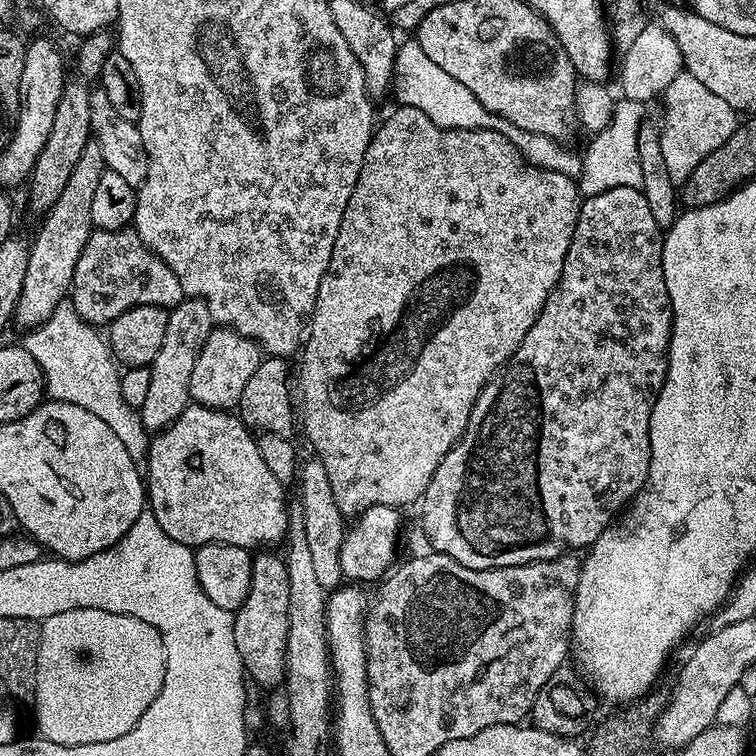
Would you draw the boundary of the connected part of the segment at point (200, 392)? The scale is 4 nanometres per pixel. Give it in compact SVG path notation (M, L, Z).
M213 327L194 364L194 374L190 376L190 397L204 408L232 410L239 405L246 382L250 382L258 370L262 359L262 349L250 338L238 334L232 328Z

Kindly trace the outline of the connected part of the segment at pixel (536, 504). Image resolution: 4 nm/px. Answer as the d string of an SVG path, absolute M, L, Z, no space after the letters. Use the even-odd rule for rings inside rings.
M618 187L614 190L606 190L597 196L589 196L580 205L580 217L574 230L574 238L570 242L570 250L566 254L564 269L560 275L560 281L556 283L556 289L550 294L550 298L545 302L544 308L540 311L540 316L534 322L534 326L526 334L526 338L521 342L520 348L513 354L506 367L499 374L493 376L491 382L482 390L482 394L476 400L474 410L470 414L470 422L466 430L460 436L460 441L448 451L442 458L438 470L434 470L434 478L430 478L430 486L424 491L422 505L424 504L424 532L428 535L428 540L433 553L449 555L450 558L459 562L462 566L473 568L474 570L486 570L487 568L505 568L506 566L518 566L519 564L533 564L539 560L554 560L558 556L565 555L566 550L576 550L572 548L587 549L591 544L599 539L608 528L611 528L614 521L631 505L632 501L644 491L648 483L650 474L650 462L652 461L652 451L650 450L650 414L654 410L654 402L666 382L668 373L668 347L672 337L672 303L670 294L666 290L666 278L662 274L662 246L664 236L662 229L655 222L650 214L649 203L641 192L640 188Z

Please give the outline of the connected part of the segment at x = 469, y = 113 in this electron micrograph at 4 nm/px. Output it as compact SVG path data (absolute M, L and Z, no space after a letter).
M401 43L397 47L396 76L399 84L401 82L403 85L400 90L399 103L409 108L422 110L422 114L426 114L426 118L430 118L430 122L434 122L438 127L488 130L488 115L492 112L486 110L486 106L482 106L482 102L478 102L474 94L470 94L470 90L462 86L462 82L450 78L446 70L438 70L438 66L434 66L434 62L430 62L430 58L422 54L419 44Z

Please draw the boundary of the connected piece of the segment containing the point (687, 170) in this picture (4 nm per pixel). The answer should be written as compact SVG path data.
M683 70L667 87L662 102L667 108L660 133L662 155L666 159L670 178L675 185L680 186L688 180L698 163L729 140L740 118L718 94L711 93L698 78Z

